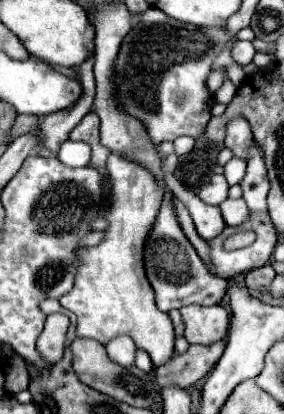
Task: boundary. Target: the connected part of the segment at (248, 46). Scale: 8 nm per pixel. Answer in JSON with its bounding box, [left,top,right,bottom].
[232,40,256,66]

